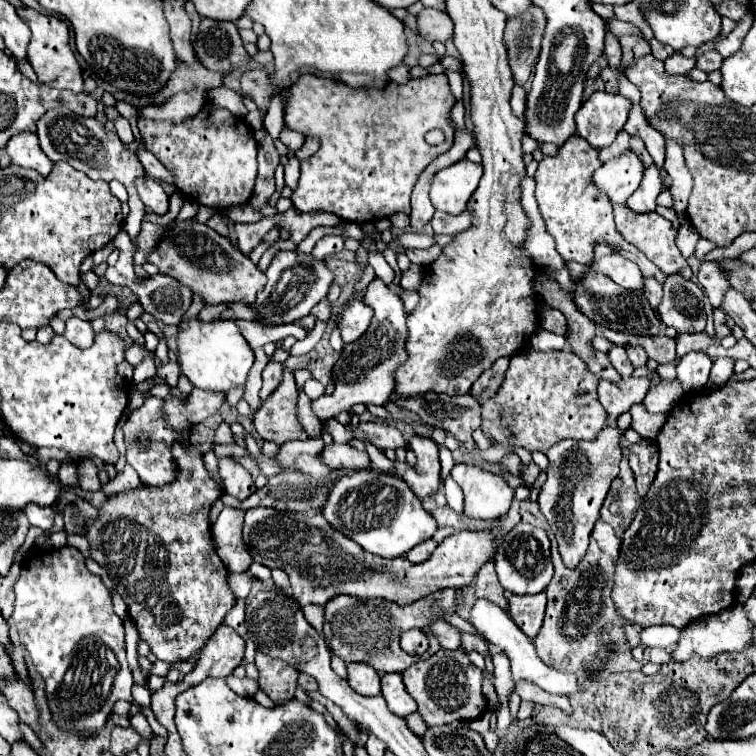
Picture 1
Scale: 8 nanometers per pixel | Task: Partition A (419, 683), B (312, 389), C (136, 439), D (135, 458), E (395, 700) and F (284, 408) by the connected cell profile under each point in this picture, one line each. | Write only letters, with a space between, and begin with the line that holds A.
A
B
C D
E
F

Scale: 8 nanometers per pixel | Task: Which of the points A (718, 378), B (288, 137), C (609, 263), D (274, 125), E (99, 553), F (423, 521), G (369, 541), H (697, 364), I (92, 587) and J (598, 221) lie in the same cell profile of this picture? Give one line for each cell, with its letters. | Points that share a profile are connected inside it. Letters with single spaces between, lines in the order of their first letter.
A
B
C
D
E
F G
H
I
J

